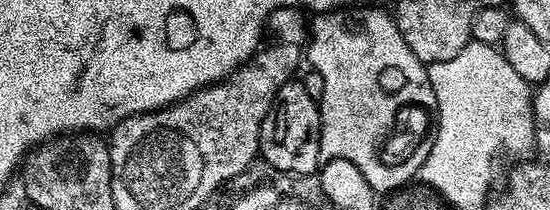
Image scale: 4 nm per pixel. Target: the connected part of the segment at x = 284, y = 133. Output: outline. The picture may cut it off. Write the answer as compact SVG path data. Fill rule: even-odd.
M301 81L285 83L276 93L264 121L260 125L258 149L276 172L295 176L313 176L323 162L320 157L322 136L322 112L319 100L308 97Z

